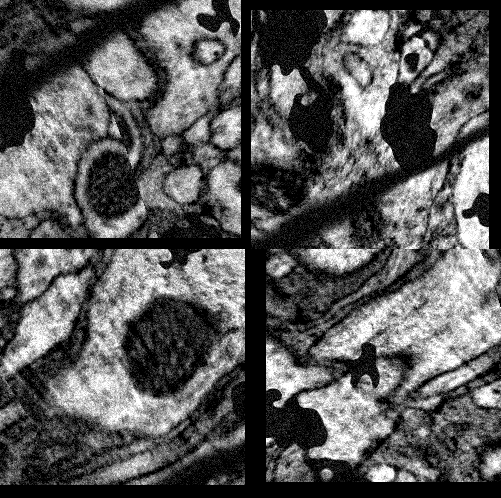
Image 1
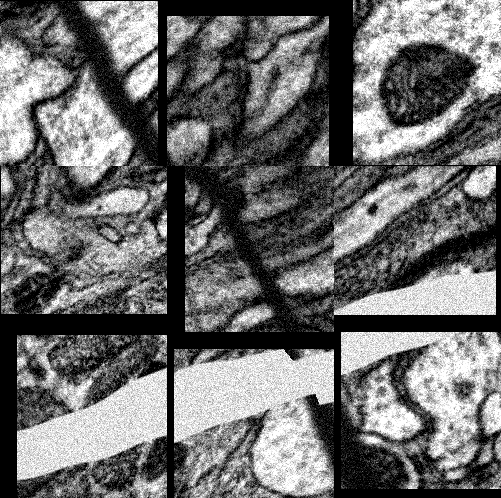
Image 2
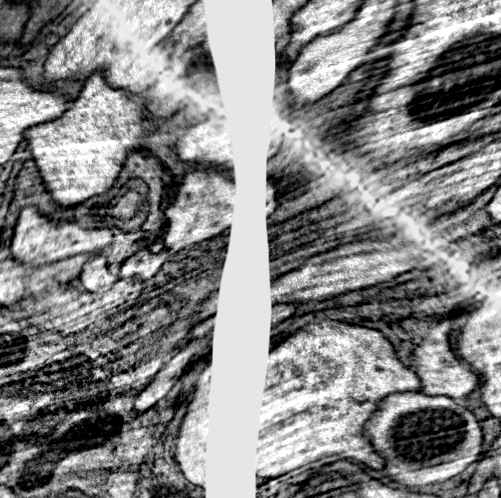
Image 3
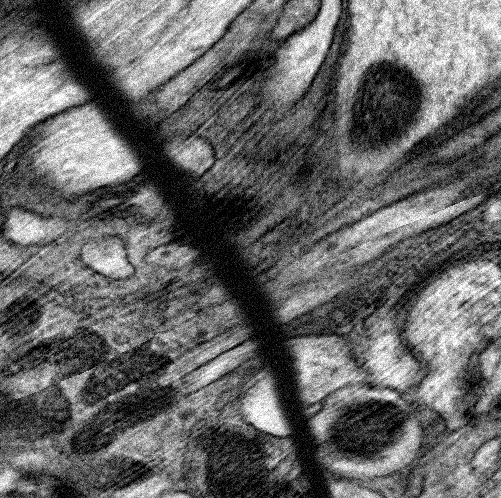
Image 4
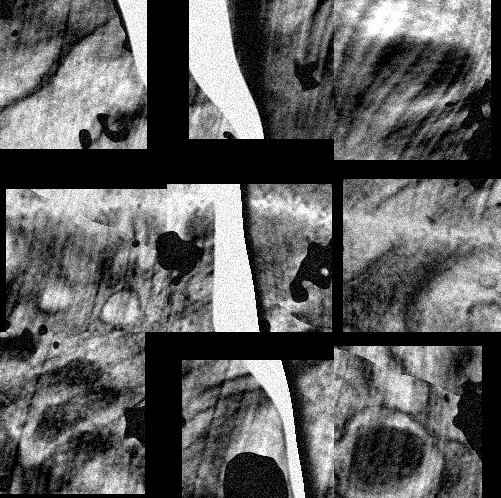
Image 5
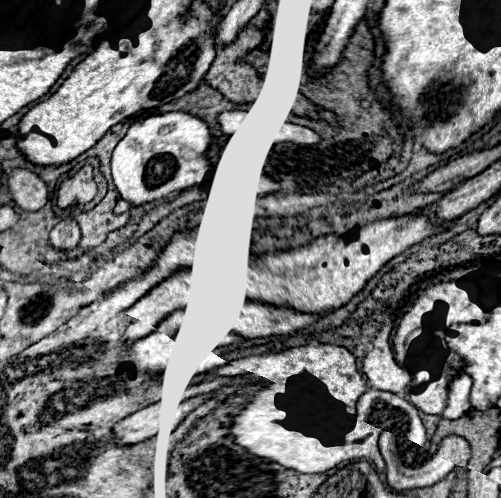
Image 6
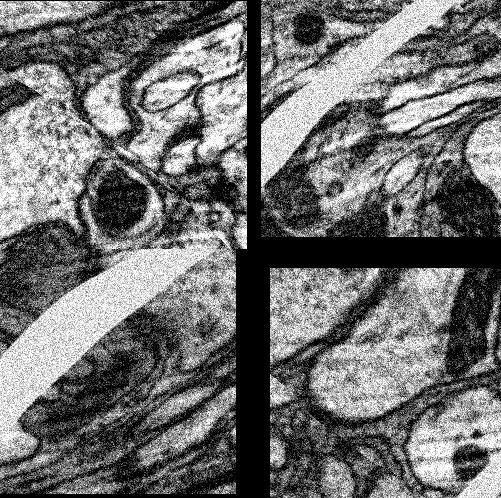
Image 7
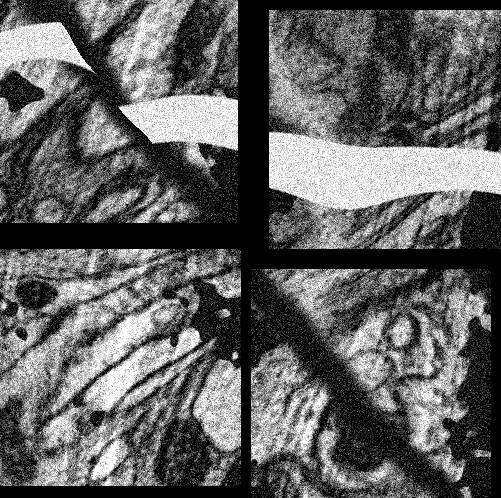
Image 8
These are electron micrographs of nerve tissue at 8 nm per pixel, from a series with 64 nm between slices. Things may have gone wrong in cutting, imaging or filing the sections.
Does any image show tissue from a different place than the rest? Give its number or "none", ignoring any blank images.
none

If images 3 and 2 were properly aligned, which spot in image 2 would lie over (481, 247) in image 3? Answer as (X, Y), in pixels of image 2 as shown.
(450, 224)

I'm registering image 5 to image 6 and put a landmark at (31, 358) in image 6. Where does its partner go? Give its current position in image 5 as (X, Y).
(29, 377)

